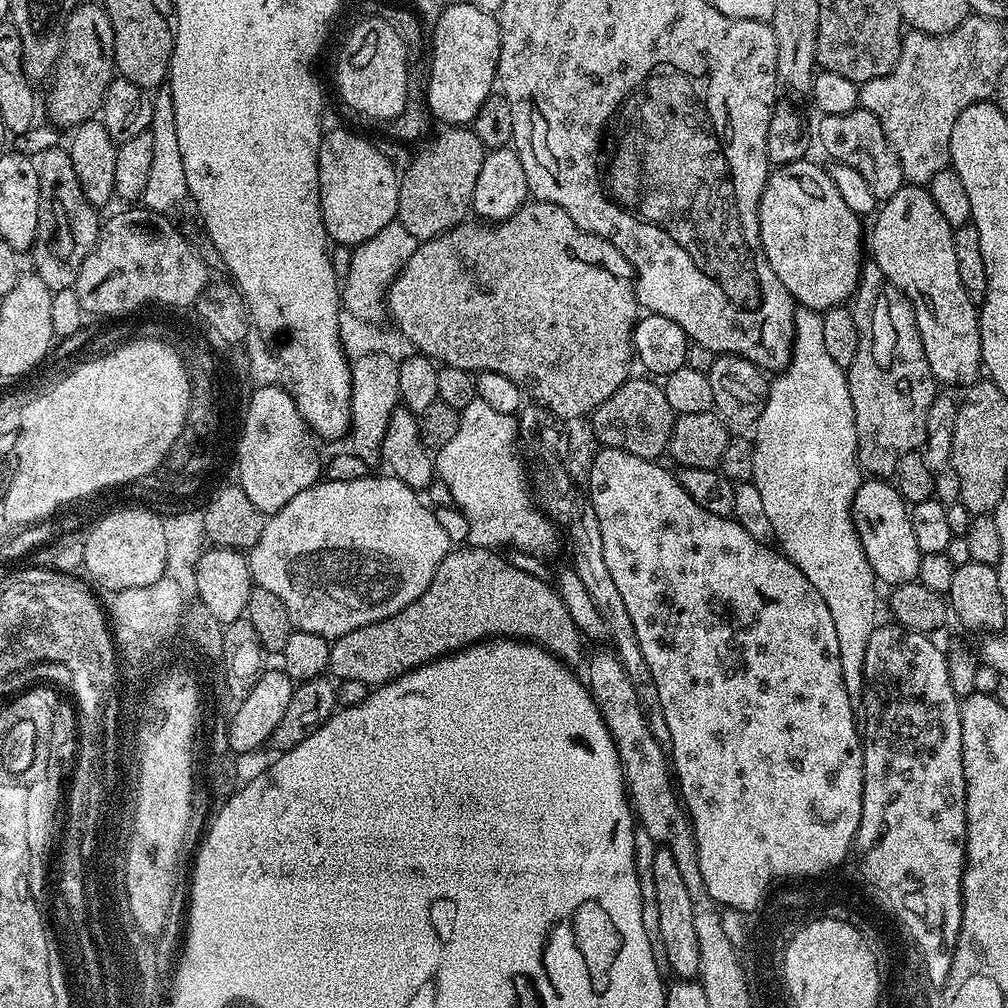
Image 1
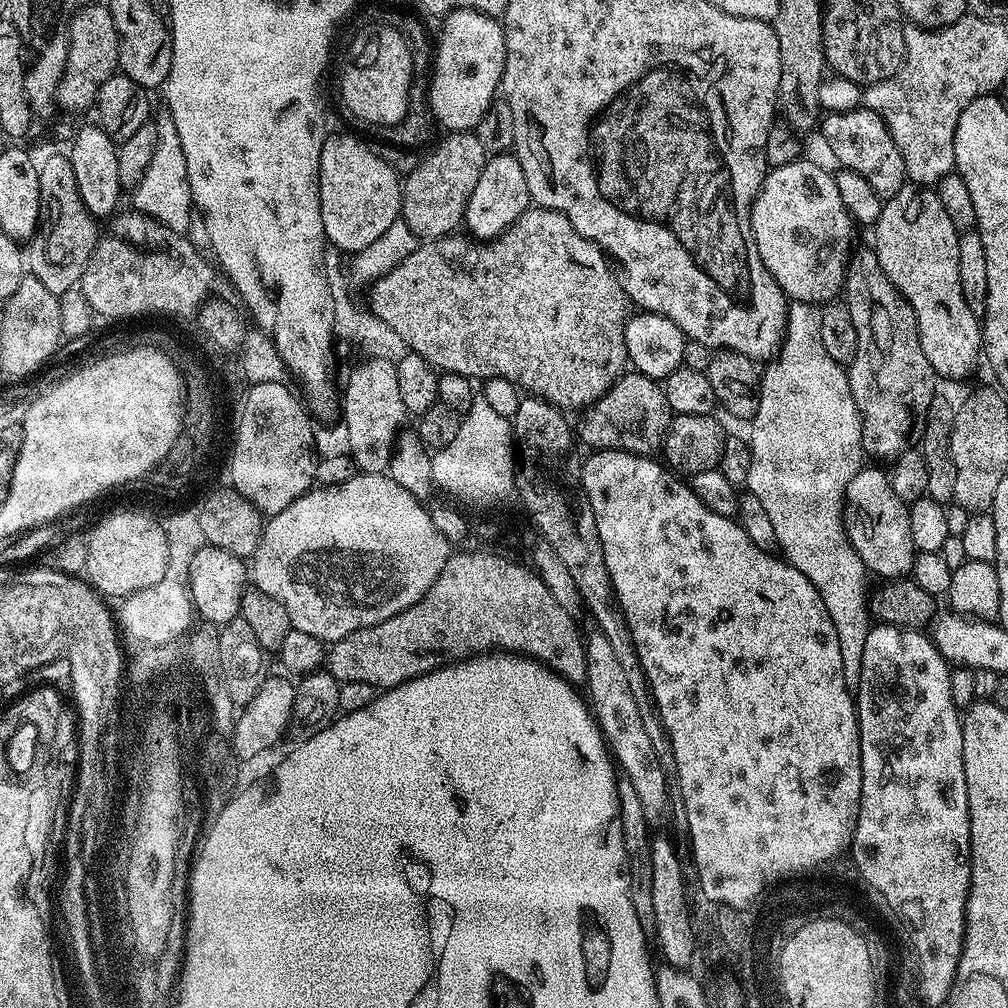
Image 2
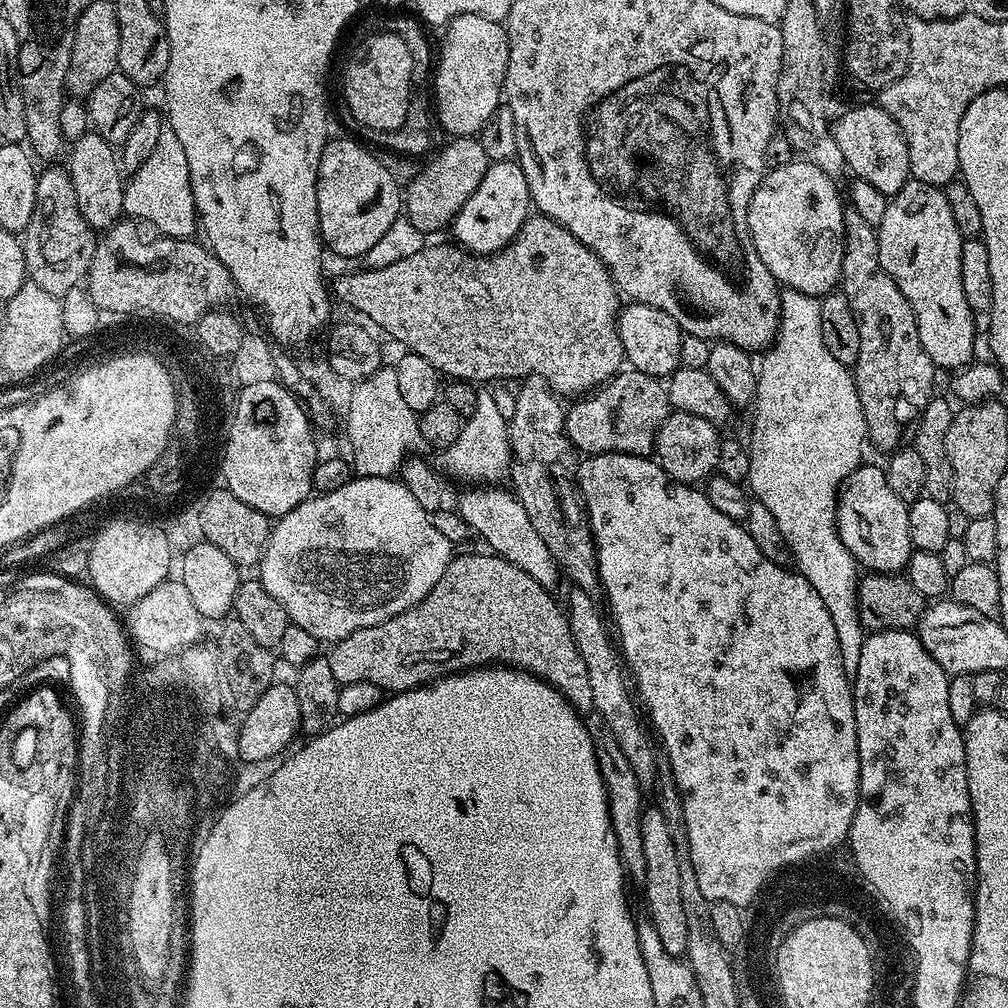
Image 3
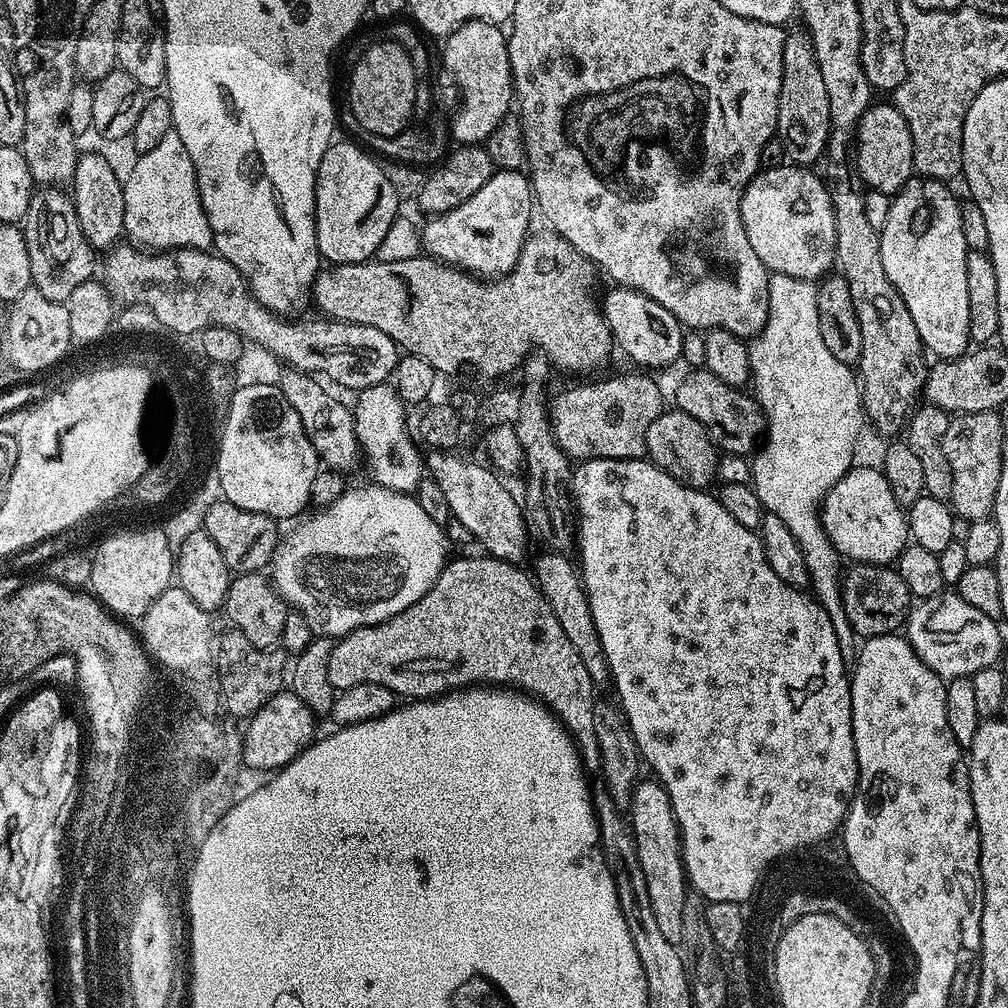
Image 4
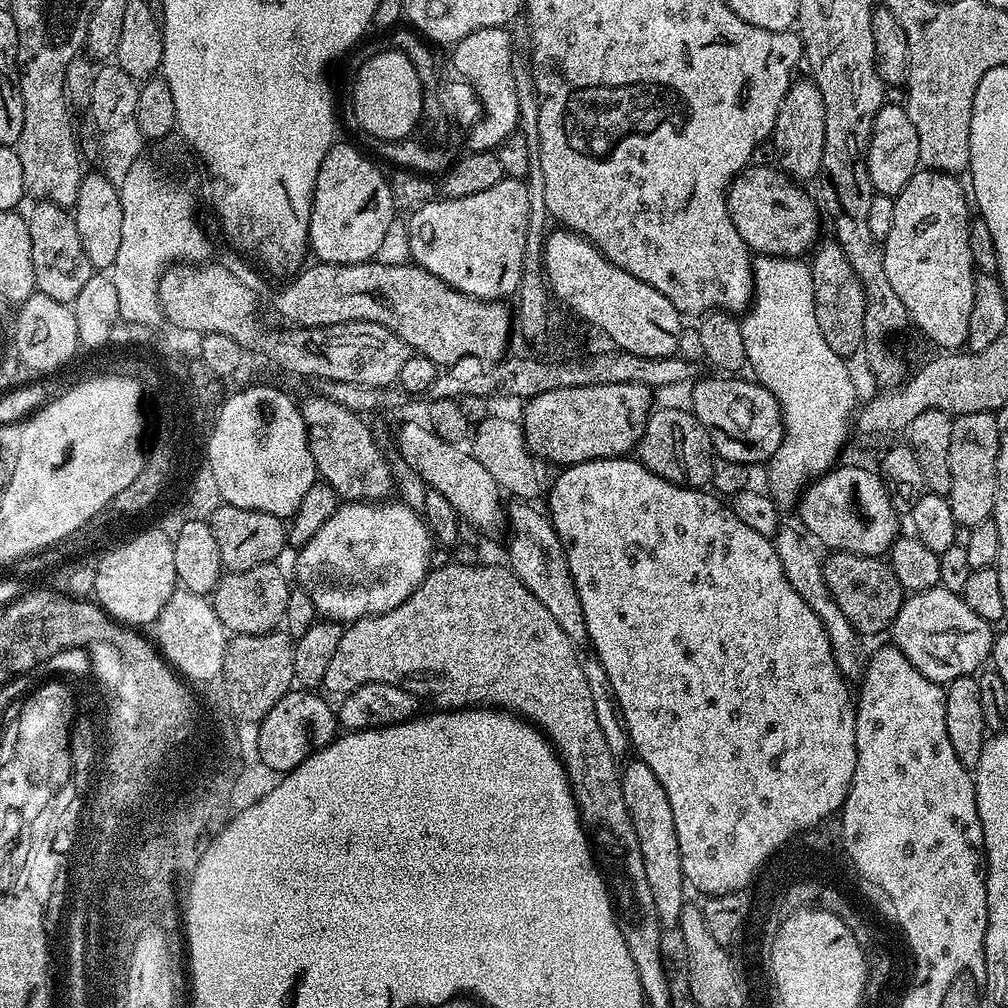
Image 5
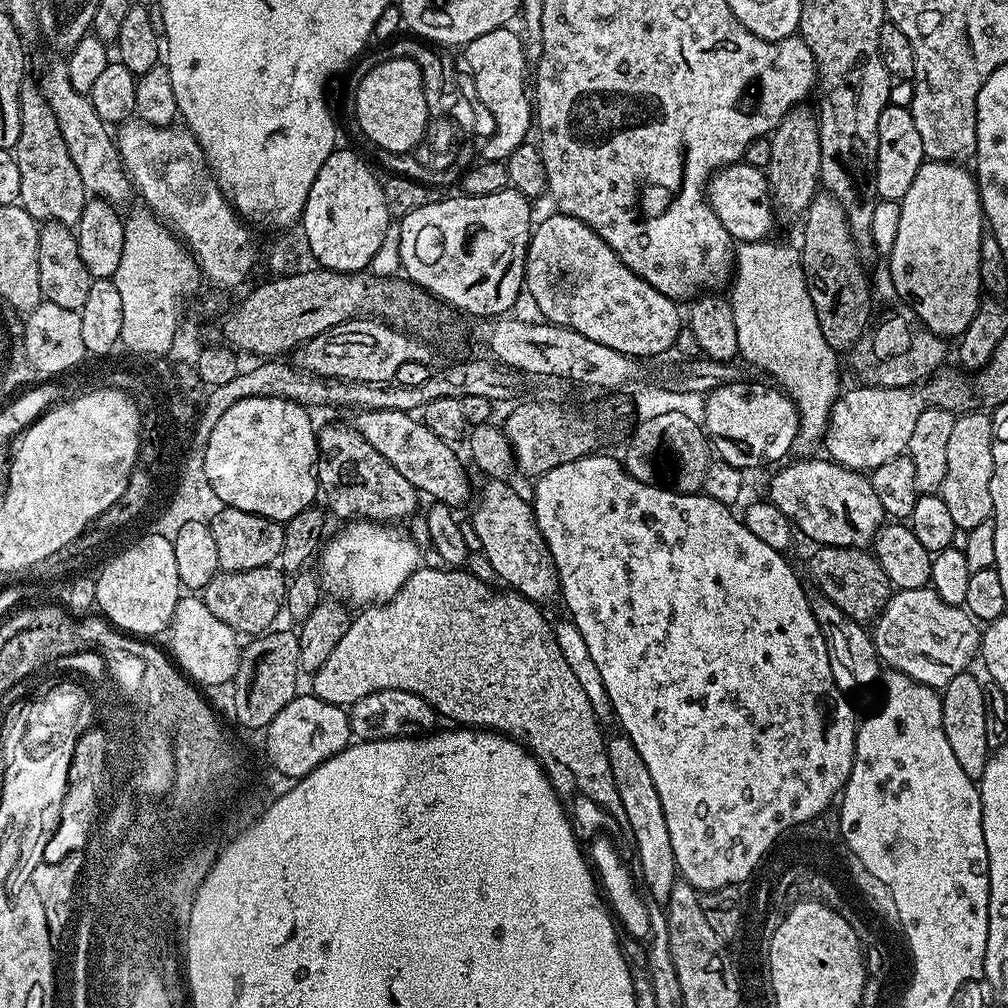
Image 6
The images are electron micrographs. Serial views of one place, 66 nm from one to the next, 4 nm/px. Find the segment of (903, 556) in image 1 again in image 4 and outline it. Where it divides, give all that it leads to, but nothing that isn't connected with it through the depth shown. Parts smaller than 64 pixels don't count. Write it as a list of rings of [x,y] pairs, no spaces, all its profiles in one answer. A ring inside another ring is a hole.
[[[853,466],[824,496],[820,521],[845,561],[857,564],[895,565],[910,542],[905,509],[894,498],[883,471]]]

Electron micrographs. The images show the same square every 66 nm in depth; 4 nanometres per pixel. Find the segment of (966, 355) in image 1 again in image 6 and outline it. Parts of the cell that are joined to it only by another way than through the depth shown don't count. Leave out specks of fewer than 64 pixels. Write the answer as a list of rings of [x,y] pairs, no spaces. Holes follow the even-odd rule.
[[[925,159],[918,174],[914,174],[914,182],[910,182],[910,190],[899,201],[898,234],[894,237],[894,250],[886,258],[888,276],[893,290],[901,296],[899,299],[911,305],[914,314],[943,338],[959,338],[970,326],[970,318],[974,318],[982,299],[980,247],[986,221],[975,175],[964,168],[967,167],[960,162]]]

